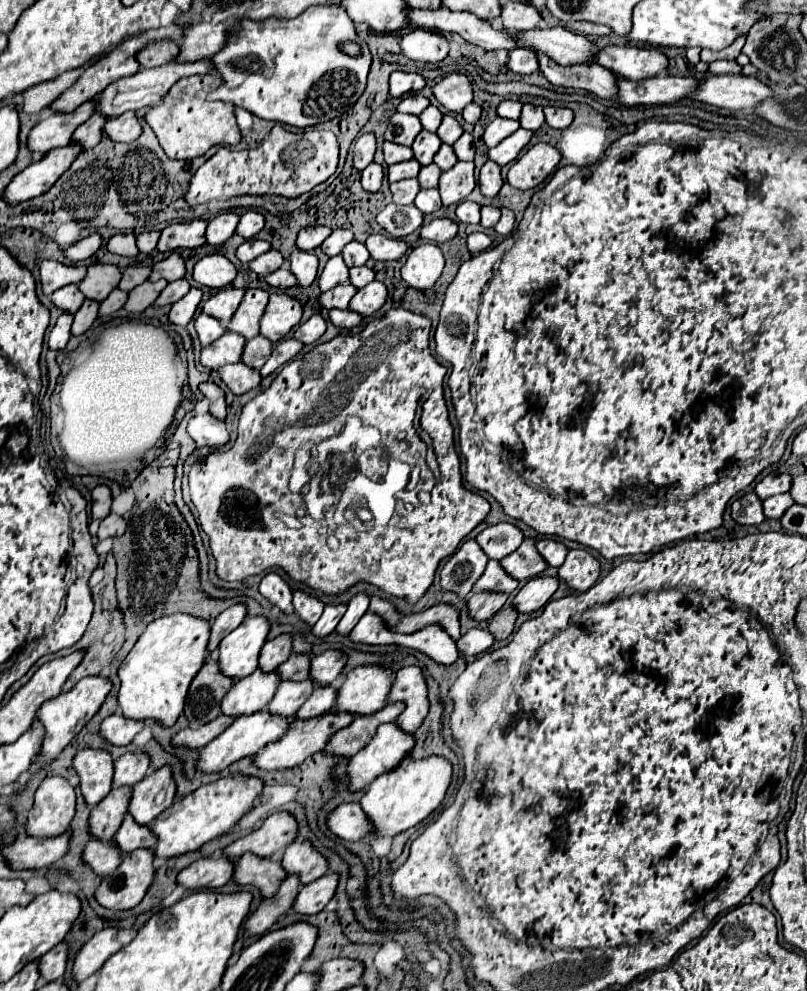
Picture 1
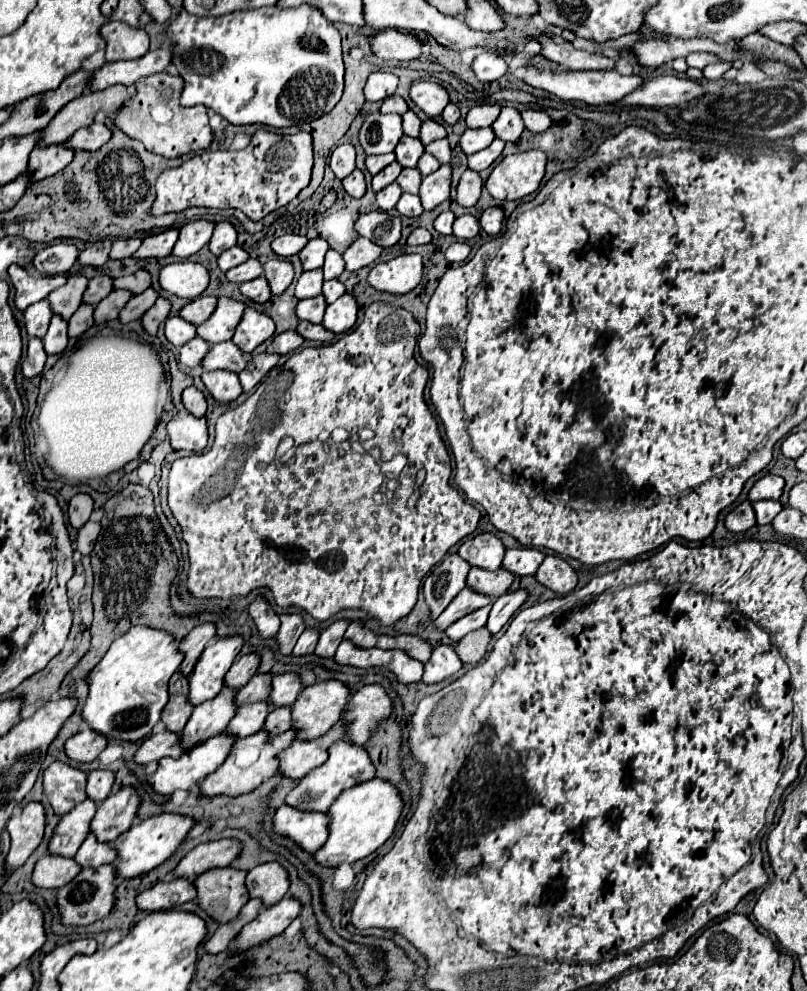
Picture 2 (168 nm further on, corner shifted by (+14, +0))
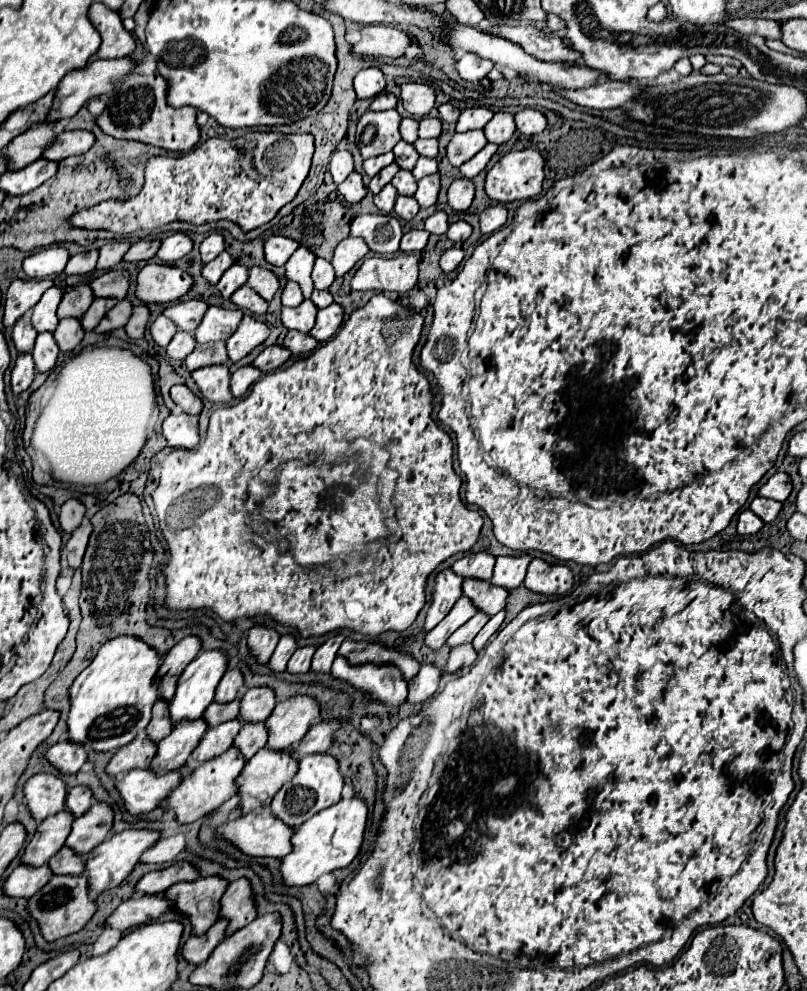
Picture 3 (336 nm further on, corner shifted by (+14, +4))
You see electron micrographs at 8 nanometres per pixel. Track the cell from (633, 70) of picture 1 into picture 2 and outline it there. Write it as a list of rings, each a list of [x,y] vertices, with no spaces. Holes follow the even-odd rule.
[[[538,36],[542,42],[542,56],[560,64],[566,70],[574,70],[576,66],[602,66],[600,70],[614,70],[616,62],[602,54],[590,54],[584,50],[576,50],[570,42],[552,42],[548,36]]]

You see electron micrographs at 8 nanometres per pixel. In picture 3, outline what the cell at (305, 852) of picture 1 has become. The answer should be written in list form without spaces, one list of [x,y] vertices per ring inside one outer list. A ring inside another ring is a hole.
[[[240,878],[226,888],[224,896],[220,898],[218,918],[224,918],[228,922],[226,936],[232,936],[236,930],[244,928],[248,922],[256,918],[256,906],[246,878]]]

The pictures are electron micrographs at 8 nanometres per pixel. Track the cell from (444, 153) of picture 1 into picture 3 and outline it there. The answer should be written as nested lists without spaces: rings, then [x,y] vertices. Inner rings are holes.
[[[418,158],[416,166],[412,170],[412,174],[414,174],[416,180],[420,180],[424,176],[430,176],[430,174],[436,174],[436,172],[438,172],[438,164],[432,158]]]

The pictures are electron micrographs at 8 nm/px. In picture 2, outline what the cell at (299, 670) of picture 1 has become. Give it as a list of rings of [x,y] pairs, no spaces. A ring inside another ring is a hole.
[[[254,674],[250,678],[250,682],[240,688],[238,692],[238,704],[250,704],[250,702],[260,702],[260,700],[266,700],[272,692],[272,674]]]

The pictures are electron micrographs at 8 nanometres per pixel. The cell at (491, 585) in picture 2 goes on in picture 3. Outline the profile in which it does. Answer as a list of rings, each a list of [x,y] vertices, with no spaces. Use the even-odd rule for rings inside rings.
[[[464,580],[462,592],[464,592],[466,598],[472,600],[472,604],[480,612],[484,612],[488,616],[494,616],[494,614],[498,614],[500,610],[506,608],[508,592],[504,592],[504,588],[492,588],[490,582],[484,582],[484,580]]]

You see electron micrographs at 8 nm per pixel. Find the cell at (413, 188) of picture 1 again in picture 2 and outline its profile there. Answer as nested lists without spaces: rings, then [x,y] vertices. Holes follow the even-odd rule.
[[[392,182],[390,186],[382,188],[382,190],[376,194],[378,206],[380,206],[382,210],[386,210],[386,212],[388,212],[388,210],[394,210],[394,206],[396,206],[396,202],[398,202],[400,194],[402,194],[400,184],[398,184],[398,182]]]

